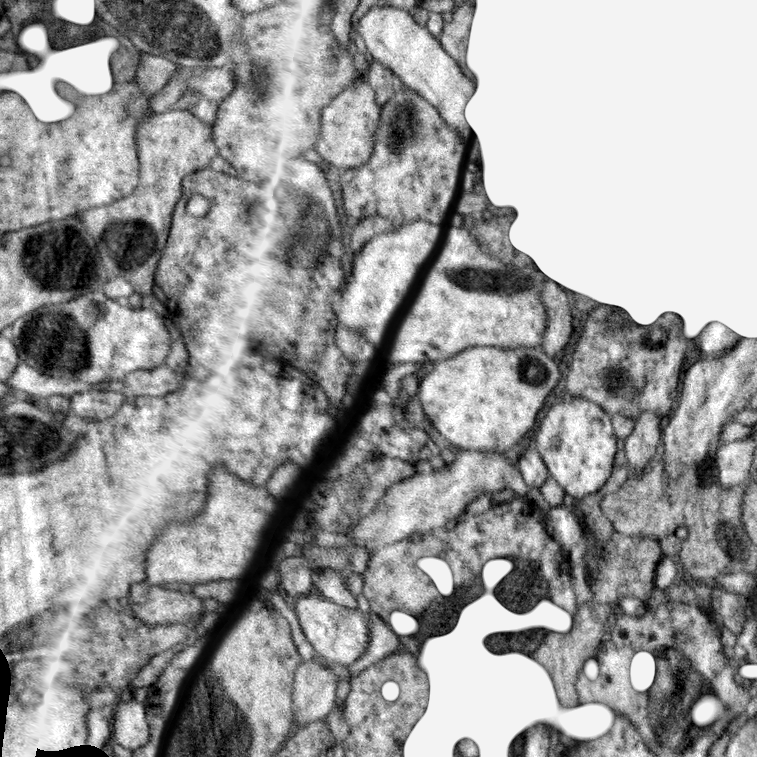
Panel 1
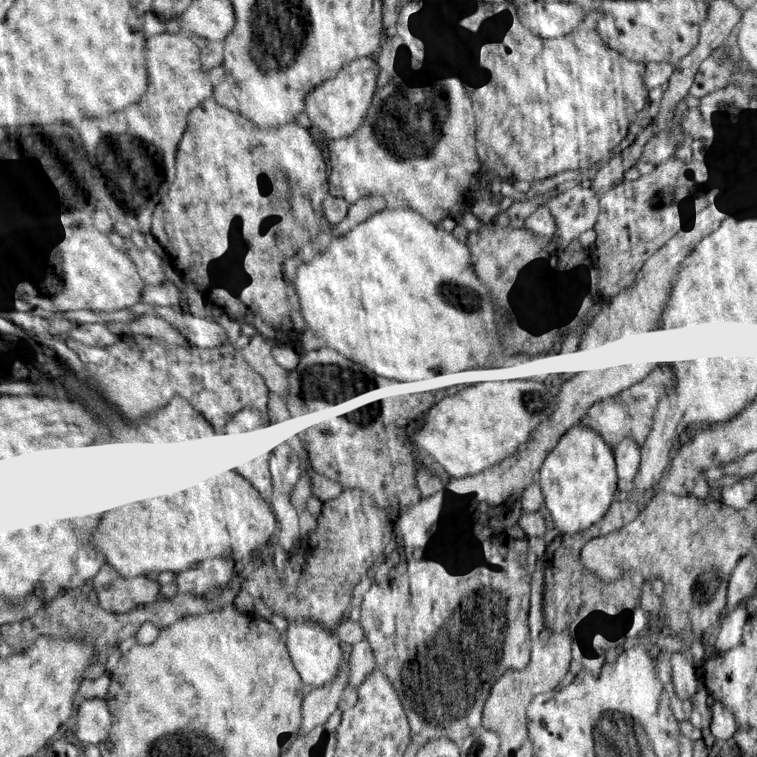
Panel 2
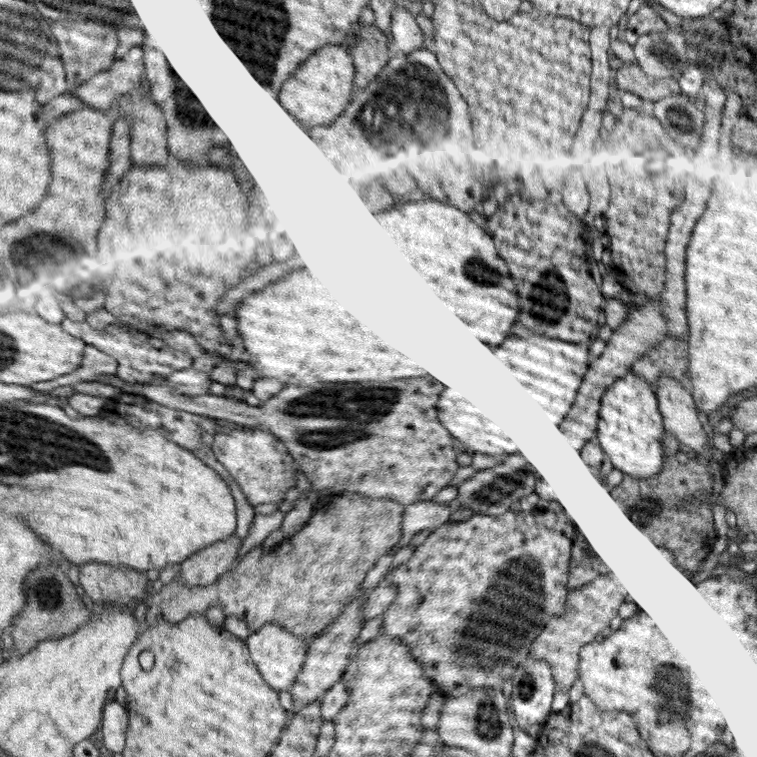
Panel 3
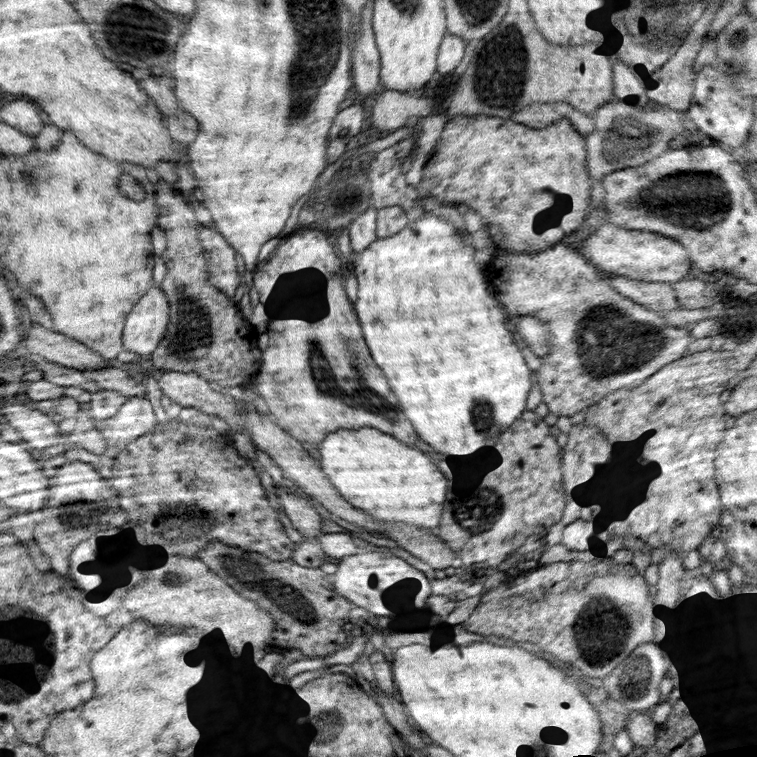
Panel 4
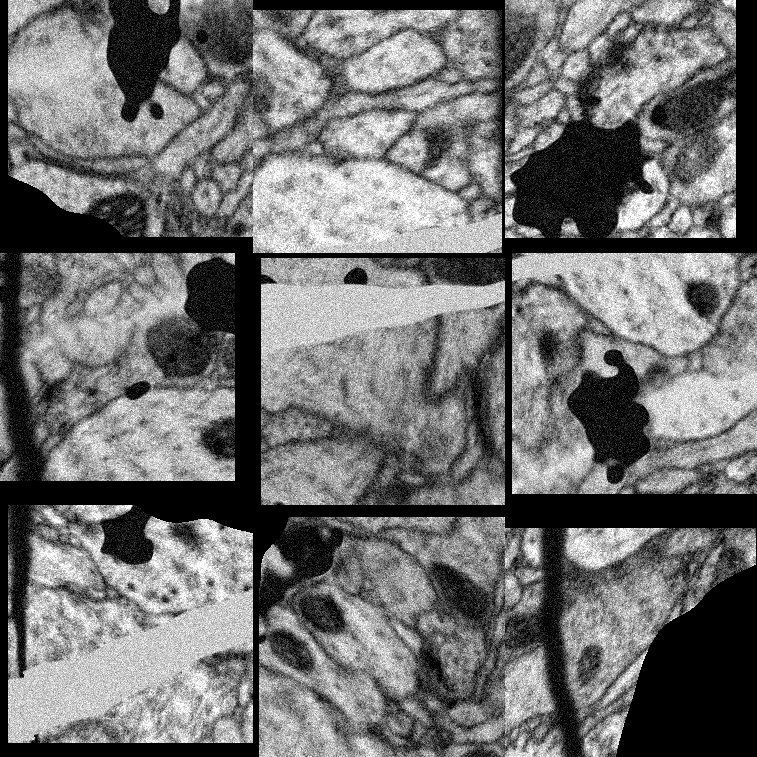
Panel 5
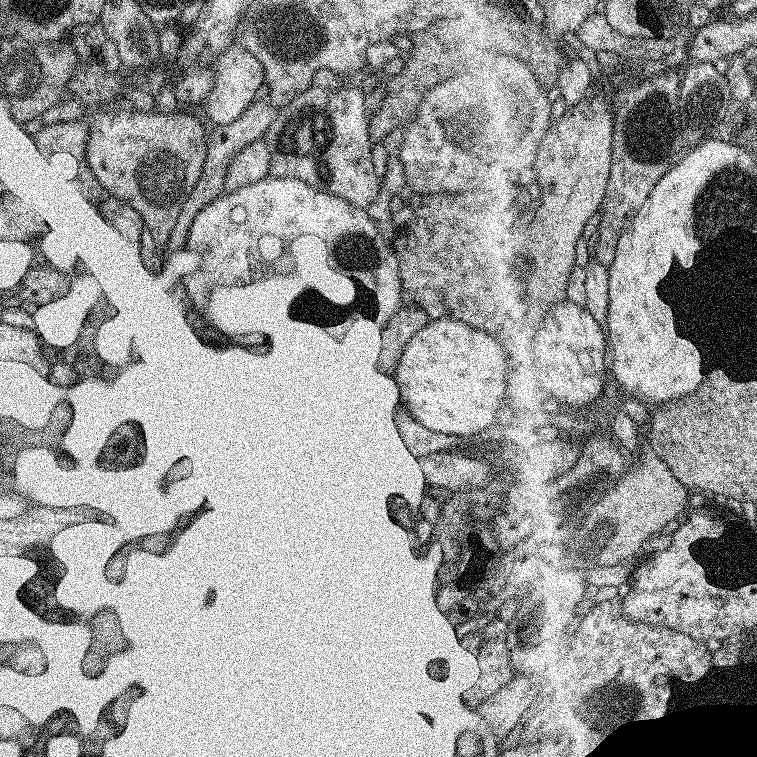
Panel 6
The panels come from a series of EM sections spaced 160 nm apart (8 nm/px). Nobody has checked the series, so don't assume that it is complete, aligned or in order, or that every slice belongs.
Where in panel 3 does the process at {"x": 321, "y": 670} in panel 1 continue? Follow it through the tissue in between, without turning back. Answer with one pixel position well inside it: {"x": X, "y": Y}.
{"x": 330, "y": 652}

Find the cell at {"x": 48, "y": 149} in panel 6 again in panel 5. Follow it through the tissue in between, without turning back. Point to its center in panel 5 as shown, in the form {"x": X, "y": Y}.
{"x": 464, "y": 571}

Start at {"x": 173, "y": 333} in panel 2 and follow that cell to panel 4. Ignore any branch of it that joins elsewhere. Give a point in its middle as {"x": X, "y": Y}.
{"x": 317, "y": 360}

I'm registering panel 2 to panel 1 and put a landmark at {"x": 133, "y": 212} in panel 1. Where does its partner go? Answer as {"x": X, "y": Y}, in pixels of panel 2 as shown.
{"x": 146, "y": 136}

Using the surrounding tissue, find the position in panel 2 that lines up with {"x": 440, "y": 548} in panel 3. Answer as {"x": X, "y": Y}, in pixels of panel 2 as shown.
{"x": 407, "y": 575}

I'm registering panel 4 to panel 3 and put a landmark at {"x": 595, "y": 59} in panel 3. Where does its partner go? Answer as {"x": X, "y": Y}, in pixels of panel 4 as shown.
{"x": 683, "y": 548}

